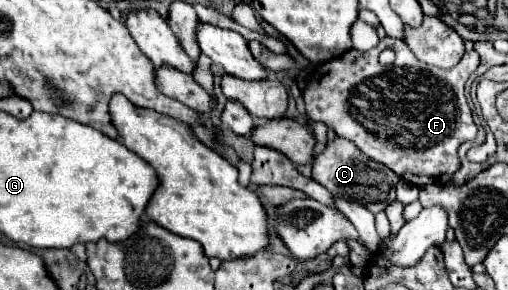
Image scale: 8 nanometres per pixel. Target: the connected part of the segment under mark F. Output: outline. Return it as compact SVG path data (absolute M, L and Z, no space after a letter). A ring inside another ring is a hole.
M386 37L384 41L380 41L378 47L366 53L350 49L342 57L322 63L318 67L318 79L312 79L302 93L306 103L306 115L312 121L326 123L338 133L338 137L350 139L362 153L366 153L374 161L384 163L400 179L416 187L432 183L434 179L446 183L452 177L452 173L460 167L456 155L458 147L464 141L474 141L478 135L478 127L472 119L472 111L464 97L464 83L476 71L476 67L478 67L476 51L466 51L458 65L450 69L440 69L440 67L424 65L420 59L416 59L416 55L410 51L410 47L404 41ZM386 47L394 47L396 51L396 61L392 63L392 67L384 67L378 63L378 55Z

